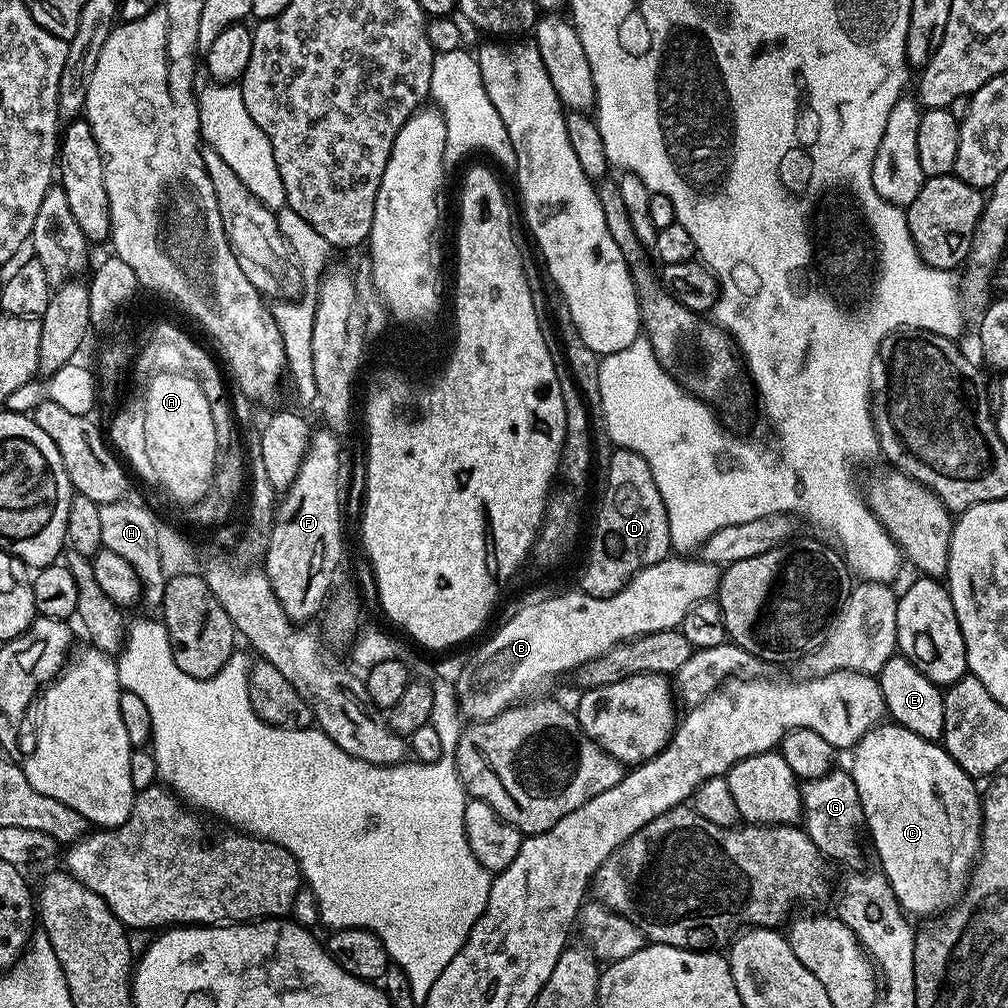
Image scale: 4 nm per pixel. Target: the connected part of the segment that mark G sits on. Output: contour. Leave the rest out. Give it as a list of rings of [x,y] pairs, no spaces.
[[[833,770],[827,772],[822,778],[803,781],[800,797],[802,798],[802,827],[804,833],[814,842],[814,846],[820,852],[820,855],[829,861],[841,860],[844,864],[852,864],[860,856],[860,832],[862,836],[862,825],[864,822],[864,811],[862,802],[858,798],[858,786],[854,786],[854,778],[851,771]]]

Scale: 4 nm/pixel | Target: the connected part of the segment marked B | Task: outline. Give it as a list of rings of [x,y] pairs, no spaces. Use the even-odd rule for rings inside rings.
[[[669,558],[658,562],[654,566],[646,566],[641,570],[634,579],[626,586],[622,586],[622,590],[618,590],[612,596],[587,596],[586,593],[579,590],[572,590],[572,592],[560,592],[557,596],[548,596],[545,600],[532,600],[529,604],[524,604],[468,661],[464,664],[464,669],[460,672],[460,677],[455,677],[454,683],[457,694],[457,702],[460,705],[460,713],[463,719],[468,722],[479,722],[481,720],[489,720],[494,718],[498,714],[502,714],[508,708],[513,708],[516,704],[523,704],[531,701],[533,698],[539,697],[556,679],[559,678],[563,672],[569,672],[569,674],[575,673],[586,662],[591,660],[597,660],[599,656],[605,656],[612,648],[618,644],[627,644],[630,640],[637,640],[640,636],[646,636],[648,634],[654,634],[655,632],[661,632],[662,630],[670,630],[671,628],[679,629],[682,618],[686,618],[686,610],[690,610],[690,606],[694,606],[698,602],[703,600],[711,600],[715,597],[716,589],[720,586],[720,573],[722,571],[721,565],[707,564],[706,561],[693,558]]]

